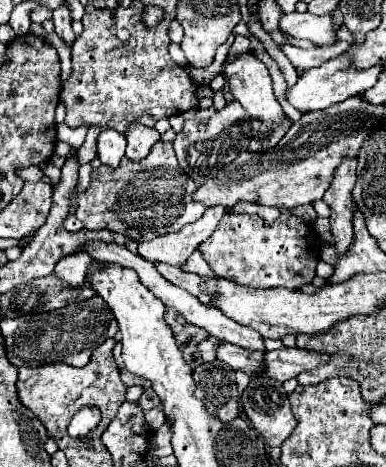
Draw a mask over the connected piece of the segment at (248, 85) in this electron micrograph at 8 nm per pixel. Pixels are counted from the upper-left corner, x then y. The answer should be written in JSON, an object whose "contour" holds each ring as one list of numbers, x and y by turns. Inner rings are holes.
{"contour":[[250,51,240,53,240,55,236,55,232,59,232,63,226,63,224,69,222,69,222,77,228,81,228,87,230,87,230,93,234,95,234,99,240,101,242,107,248,113,252,113,254,117,258,117,262,123,266,123,270,127,276,127,276,125,286,121,286,115,282,113,282,107,280,107,280,103,274,97,272,79,270,79,268,67,262,61,258,61]]}

